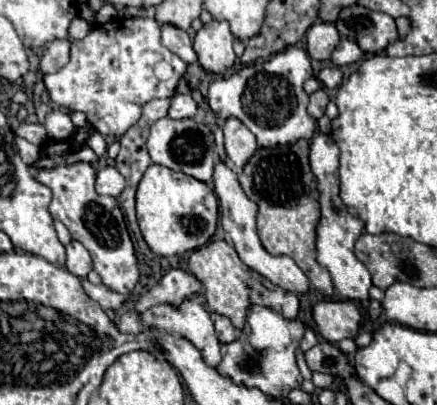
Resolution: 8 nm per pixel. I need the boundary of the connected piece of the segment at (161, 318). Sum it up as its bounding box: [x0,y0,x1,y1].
[142,299,220,367]

